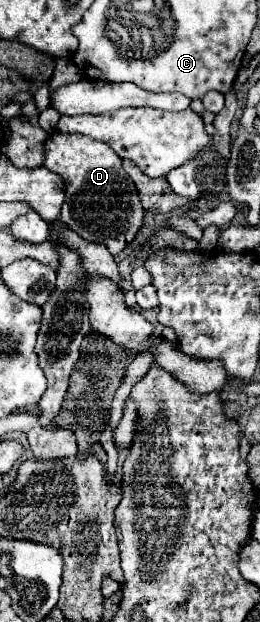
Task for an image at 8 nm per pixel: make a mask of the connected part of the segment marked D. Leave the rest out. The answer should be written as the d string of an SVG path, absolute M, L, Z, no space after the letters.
M54 133L44 143L44 167L62 177L66 199L60 221L90 243L102 243L118 255L142 227L142 203L130 175L122 169L122 159L104 143L86 135Z

